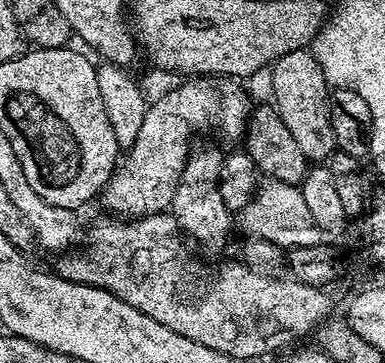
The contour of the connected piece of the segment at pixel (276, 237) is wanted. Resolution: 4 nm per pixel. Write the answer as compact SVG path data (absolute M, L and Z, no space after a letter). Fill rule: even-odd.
M267 178L255 190L248 205L244 205L237 212L236 223L247 231L247 236L272 241L272 245L283 249L316 247L324 239L324 232L318 228L316 221L312 221L312 213L308 213L308 205L304 202L301 190L293 184L281 183L280 180L272 178Z

